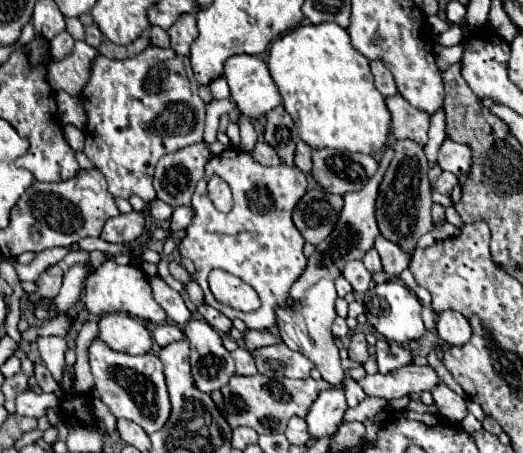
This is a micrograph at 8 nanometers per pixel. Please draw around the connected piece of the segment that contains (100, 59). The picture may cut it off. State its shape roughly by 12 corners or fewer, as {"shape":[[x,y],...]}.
{"shape":[[99,54],[83,152],[119,198],[155,200],[163,154],[203,140],[187,58]]}

